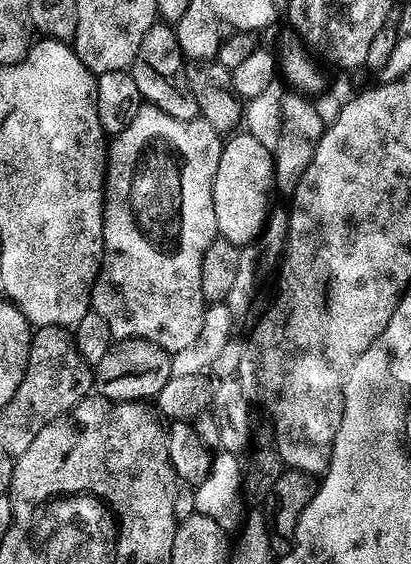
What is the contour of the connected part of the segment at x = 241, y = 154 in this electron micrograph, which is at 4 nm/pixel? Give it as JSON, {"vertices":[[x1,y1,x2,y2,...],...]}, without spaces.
{"vertices":[[247,130,235,131,222,145,220,166,216,166,216,178,212,182,212,206,216,206,219,237,239,246,252,244,272,211,270,192,274,191,272,154]]}

